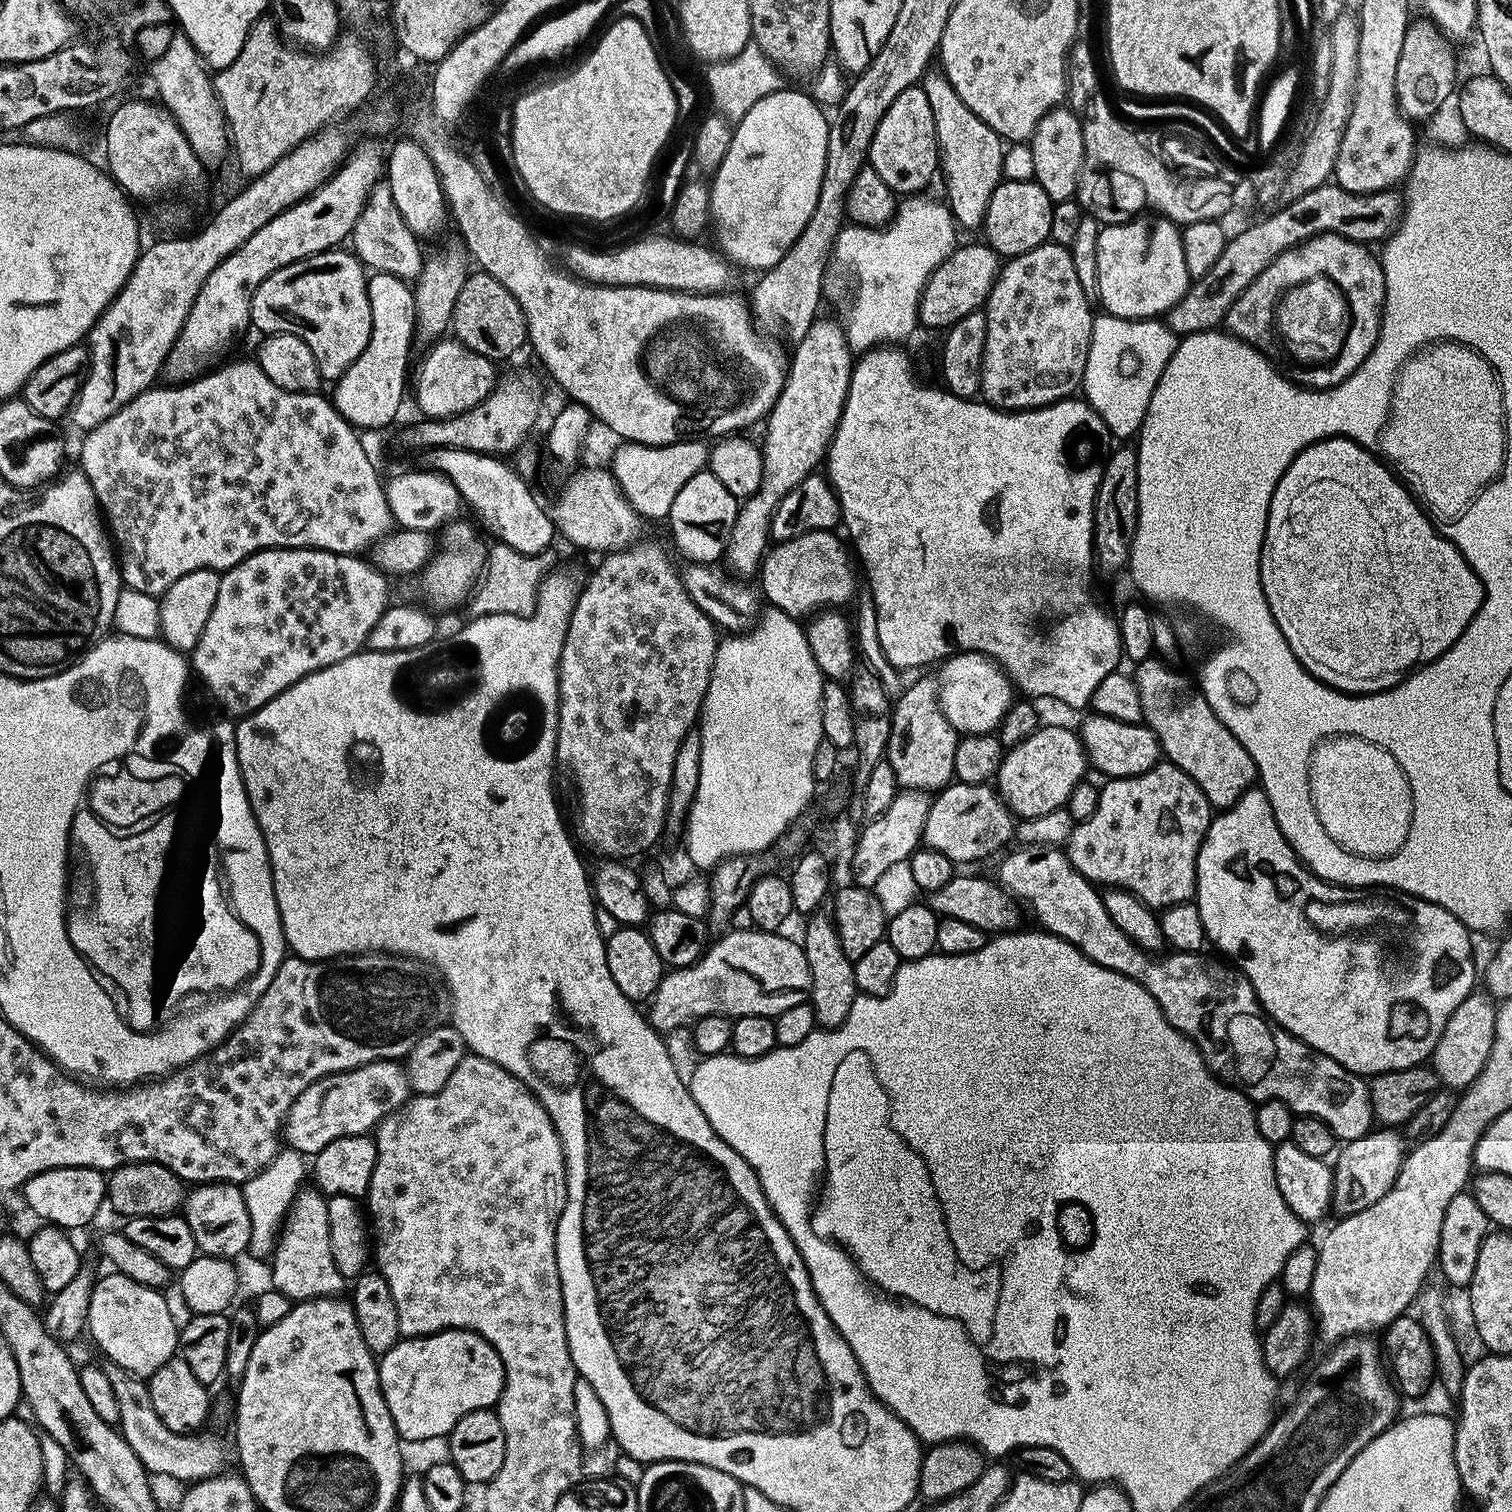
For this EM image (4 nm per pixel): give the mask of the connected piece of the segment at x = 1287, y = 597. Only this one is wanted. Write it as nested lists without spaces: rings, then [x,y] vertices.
[[[1343,438],[1318,440],[1308,448],[1303,448],[1282,474],[1270,498],[1264,545],[1260,551],[1260,577],[1270,614],[1274,614],[1278,630],[1282,630],[1290,650],[1302,661],[1306,671],[1311,676],[1317,676],[1323,684],[1329,684],[1340,692],[1353,694],[1384,692],[1387,688],[1402,683],[1404,677],[1417,666],[1436,660],[1450,646],[1454,646],[1454,642],[1478,614],[1484,601],[1484,583],[1470,567],[1468,559],[1445,536],[1440,535],[1411,491],[1367,448],[1357,444],[1355,440]]]

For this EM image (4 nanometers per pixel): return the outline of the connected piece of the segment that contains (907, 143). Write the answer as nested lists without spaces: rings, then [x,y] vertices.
[[[923,87],[907,88],[894,98],[890,110],[886,110],[882,122],[878,122],[868,160],[870,167],[893,192],[920,194],[925,191],[924,187],[931,182],[932,175],[937,175],[940,152],[936,148],[934,113],[930,110],[930,101],[926,99]]]

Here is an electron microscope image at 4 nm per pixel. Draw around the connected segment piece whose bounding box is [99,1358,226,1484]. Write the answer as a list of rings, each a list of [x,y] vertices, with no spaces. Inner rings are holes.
[[[103,1359],[100,1369],[109,1378],[110,1386],[113,1387],[114,1398],[117,1399],[119,1418],[118,1430],[134,1450],[147,1471],[156,1476],[170,1476],[176,1480],[193,1484],[207,1477],[221,1475],[225,1469],[226,1452],[223,1446],[212,1438],[206,1438],[204,1434],[189,1434],[170,1430],[162,1418],[158,1417],[154,1409],[153,1399],[150,1398],[147,1383],[133,1374],[129,1374],[116,1362]]]

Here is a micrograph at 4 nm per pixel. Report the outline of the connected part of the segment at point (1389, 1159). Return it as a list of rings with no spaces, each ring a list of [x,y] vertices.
[[[1381,1127],[1379,1130],[1373,1130],[1362,1138],[1358,1138],[1357,1140],[1349,1140],[1347,1143],[1343,1145],[1344,1148],[1340,1152],[1340,1157],[1337,1158],[1336,1164],[1334,1160],[1334,1171],[1332,1174],[1332,1198],[1330,1201],[1330,1208],[1333,1213],[1337,1212],[1335,1215],[1337,1217],[1343,1218],[1345,1216],[1349,1216],[1350,1214],[1358,1214],[1362,1210],[1366,1210],[1366,1206],[1374,1206],[1374,1202],[1378,1202],[1378,1198],[1382,1198],[1382,1194],[1386,1194],[1392,1187],[1394,1186],[1394,1182],[1398,1178],[1398,1174],[1400,1173],[1400,1167],[1402,1166],[1402,1162],[1404,1161],[1404,1157],[1406,1155],[1406,1147],[1404,1148],[1405,1141],[1402,1139],[1400,1141],[1399,1131],[1393,1130],[1391,1127]]]

